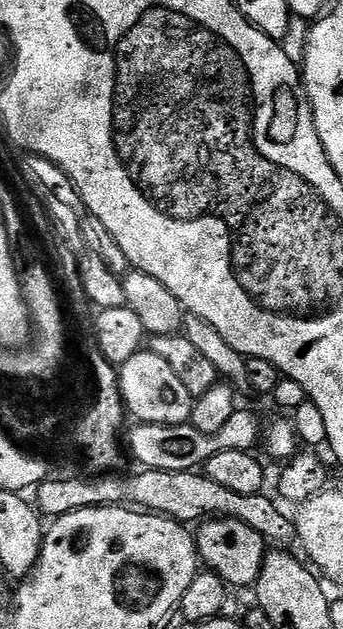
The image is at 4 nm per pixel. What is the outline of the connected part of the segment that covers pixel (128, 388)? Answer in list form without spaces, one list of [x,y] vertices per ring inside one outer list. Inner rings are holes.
[[[141,351],[118,366],[117,372],[126,412],[130,416],[132,413],[136,422],[144,425],[186,425],[190,422],[193,399],[159,353]]]

